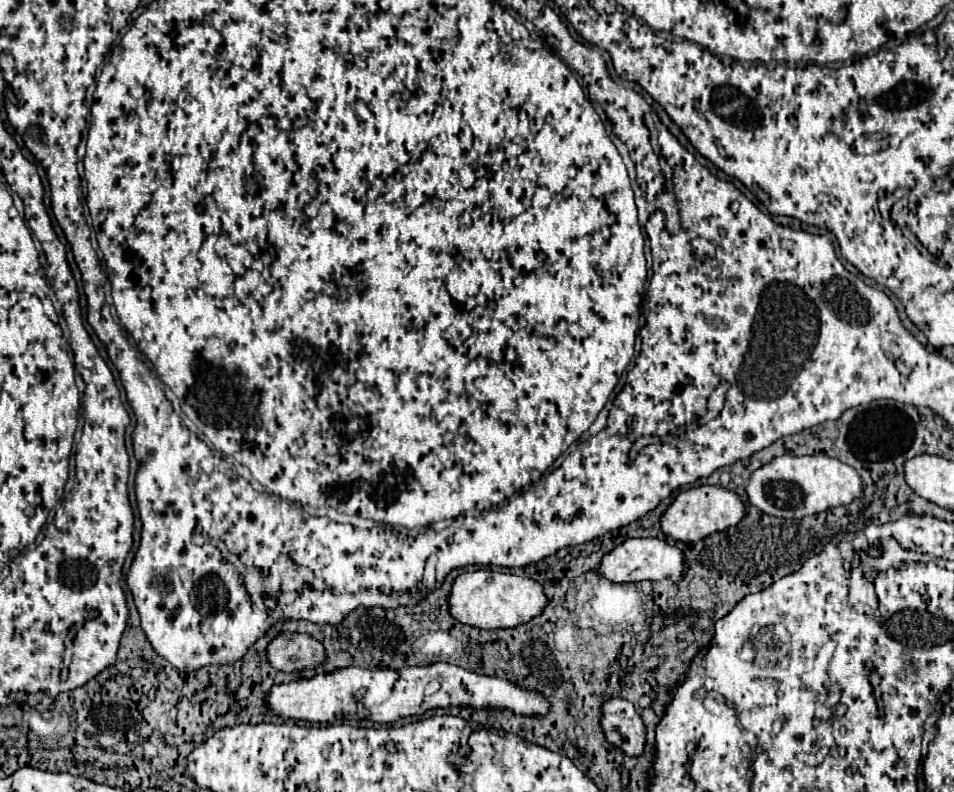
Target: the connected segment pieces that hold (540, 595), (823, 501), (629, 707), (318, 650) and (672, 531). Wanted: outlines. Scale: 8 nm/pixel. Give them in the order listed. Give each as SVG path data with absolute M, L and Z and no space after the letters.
M490 569L460 573L448 597L450 615L458 619L460 623L472 625L478 629L506 629L506 627L522 625L530 621L532 617L540 615L546 603L548 603L546 595L538 581L516 577L510 573L498 573Z
M780 455L750 475L746 495L750 505L772 517L802 519L830 507L852 503L852 499L862 495L862 481L850 465L826 455Z
M622 697L604 699L604 703L600 705L600 713L600 727L612 745L620 747L632 757L644 751L644 723L630 701Z
M280 633L268 647L268 663L280 671L312 669L324 661L324 647L310 635L304 633Z
M700 485L700 487L680 491L676 499L668 505L668 509L662 513L660 525L668 539L690 543L690 541L704 539L714 531L724 531L730 525L736 525L744 515L746 515L746 509L736 493L716 485Z

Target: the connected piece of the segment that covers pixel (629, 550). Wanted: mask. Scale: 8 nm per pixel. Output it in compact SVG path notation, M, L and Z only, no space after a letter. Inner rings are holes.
M626 539L624 543L616 545L612 551L608 551L600 561L600 573L616 583L628 583L628 581L658 581L664 577L670 577L678 581L684 575L684 553L674 547L668 541L660 539Z

